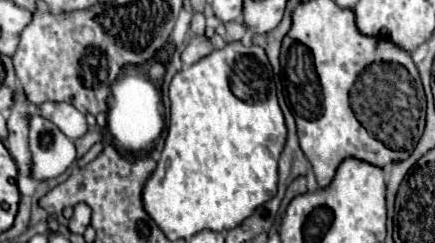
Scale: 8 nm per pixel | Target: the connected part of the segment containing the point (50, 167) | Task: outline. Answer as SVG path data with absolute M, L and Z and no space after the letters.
M33 115L29 123L31 177L45 181L59 177L75 161L73 141L59 131L51 121Z

